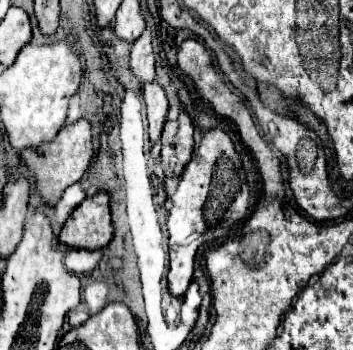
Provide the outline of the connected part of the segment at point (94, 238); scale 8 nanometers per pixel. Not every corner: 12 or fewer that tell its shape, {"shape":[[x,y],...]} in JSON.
{"shape":[[108,195],[86,197],[60,231],[72,249],[112,239]]}

